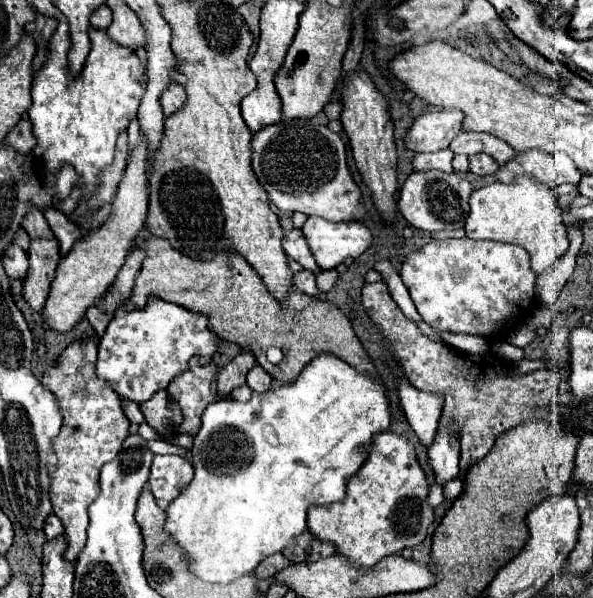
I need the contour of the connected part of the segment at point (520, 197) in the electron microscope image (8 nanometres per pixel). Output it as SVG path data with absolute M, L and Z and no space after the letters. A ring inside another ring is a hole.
M524 175L516 177L512 183L496 181L476 189L470 197L470 215L464 229L470 239L492 239L524 247L530 253L532 269L542 273L568 251L566 225L560 213L554 189L542 185L536 177Z

